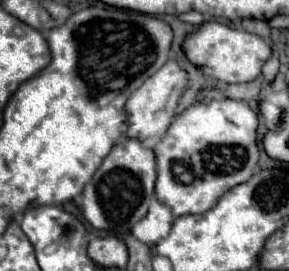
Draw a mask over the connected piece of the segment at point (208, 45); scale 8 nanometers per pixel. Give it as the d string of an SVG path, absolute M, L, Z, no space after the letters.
M216 21L202 23L194 33L186 35L182 49L184 49L184 55L190 65L200 69L206 77L214 77L224 83L254 81L260 75L264 61L270 57L270 47L262 37L232 29L232 27L216 23Z

